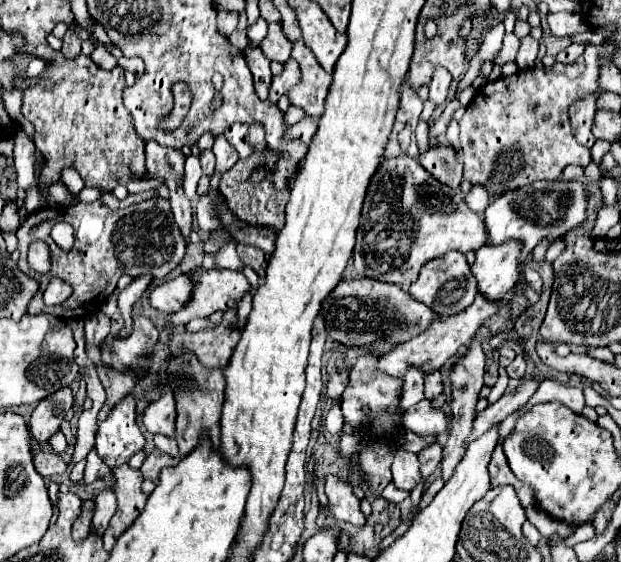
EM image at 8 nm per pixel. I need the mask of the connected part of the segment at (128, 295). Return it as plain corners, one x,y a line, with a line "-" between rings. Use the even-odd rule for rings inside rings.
135,277
135,281
131,285
127,285
119,297
117,297
117,309
123,315
124,325
119,331
121,337
127,337
131,333
133,318
131,316
133,303
143,295
143,291
147,289
147,285
151,283
149,277

